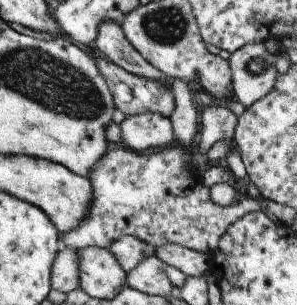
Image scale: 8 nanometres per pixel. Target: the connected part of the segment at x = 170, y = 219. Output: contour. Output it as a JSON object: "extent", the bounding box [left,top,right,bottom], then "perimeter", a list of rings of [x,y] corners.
{"extent":[60,145,265,255],"perimeter":[[[181,145],[146,152],[133,152],[133,150],[118,147],[105,152],[89,174],[88,179],[93,188],[93,200],[91,200],[89,212],[85,214],[85,218],[75,230],[60,234],[61,240],[66,246],[73,246],[73,248],[108,249],[119,236],[134,236],[155,247],[178,244],[208,255],[219,252],[219,240],[233,222],[237,222],[248,212],[256,210],[265,212],[265,210],[257,204],[257,199],[249,196],[239,204],[219,206],[217,202],[211,200],[211,187],[203,184],[202,173],[194,169],[193,163],[191,154],[186,153],[185,147]]]}

